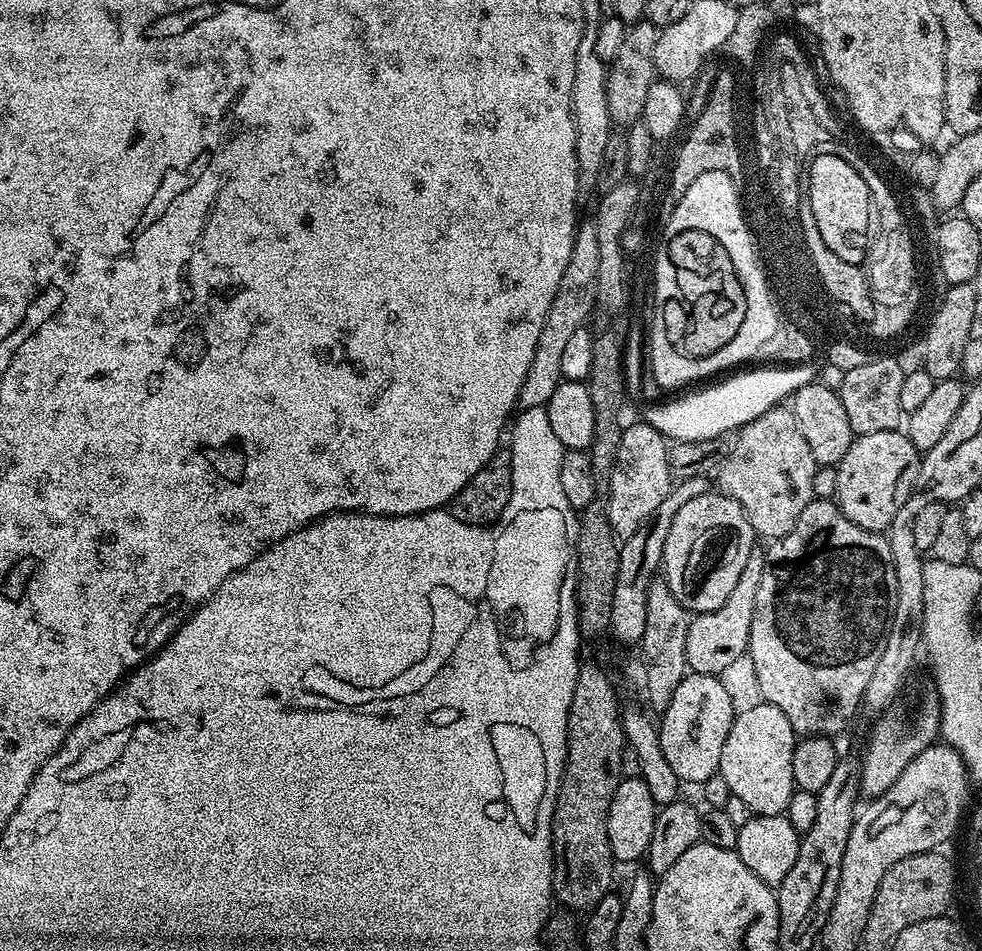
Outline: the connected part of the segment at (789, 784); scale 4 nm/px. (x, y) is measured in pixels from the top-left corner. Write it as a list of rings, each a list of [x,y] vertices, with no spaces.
[[[757,702],[749,708],[735,713],[730,726],[730,734],[726,734],[726,746],[722,746],[719,774],[726,780],[731,795],[742,798],[746,806],[757,816],[779,816],[787,813],[790,798],[797,786],[794,782],[794,750],[798,734],[790,726],[790,718],[778,710],[778,706]]]

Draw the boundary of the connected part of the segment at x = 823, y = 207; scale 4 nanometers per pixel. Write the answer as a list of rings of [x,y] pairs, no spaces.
[[[820,156],[810,165],[806,185],[807,211],[814,216],[822,242],[845,262],[865,263],[869,205],[866,182],[849,162],[836,156]]]

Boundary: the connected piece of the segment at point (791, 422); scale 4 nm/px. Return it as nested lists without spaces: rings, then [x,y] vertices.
[[[777,406],[766,410],[766,414],[754,418],[735,433],[730,458],[719,464],[714,484],[721,496],[728,496],[738,502],[738,506],[742,506],[757,537],[764,539],[765,536],[765,541],[775,542],[794,530],[794,522],[798,522],[802,510],[806,510],[806,506],[814,498],[812,487],[817,467],[814,454],[810,454],[810,446],[806,446],[806,438],[802,438],[802,430],[798,430],[798,422],[791,407]]]

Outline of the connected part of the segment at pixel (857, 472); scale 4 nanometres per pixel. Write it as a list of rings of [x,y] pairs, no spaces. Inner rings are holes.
[[[900,430],[855,437],[850,450],[846,450],[840,463],[835,465],[838,486],[834,503],[839,506],[842,515],[850,518],[850,522],[854,522],[854,526],[862,526],[871,532],[883,533],[890,526],[890,522],[894,522],[894,514],[902,510],[902,502],[910,498],[918,478],[921,459],[922,454],[916,449],[914,442],[910,442],[910,438]]]

